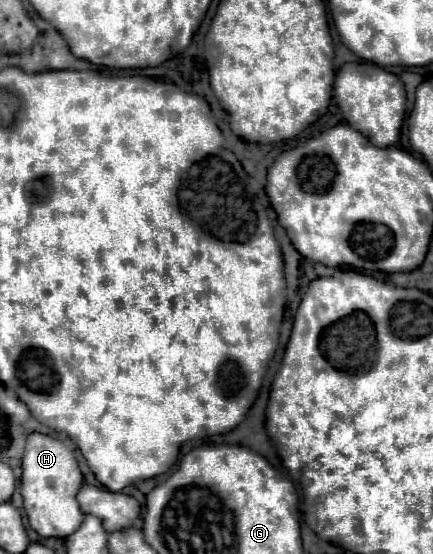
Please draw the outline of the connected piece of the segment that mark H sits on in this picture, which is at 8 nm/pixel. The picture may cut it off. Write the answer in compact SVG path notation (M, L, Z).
M32 433L26 441L26 453L22 457L22 481L20 481L20 493L24 497L24 511L28 515L30 527L40 537L68 537L82 525L84 513L78 507L76 493L84 483L82 471L78 467L78 461L74 457L74 451L68 449L62 441Z

